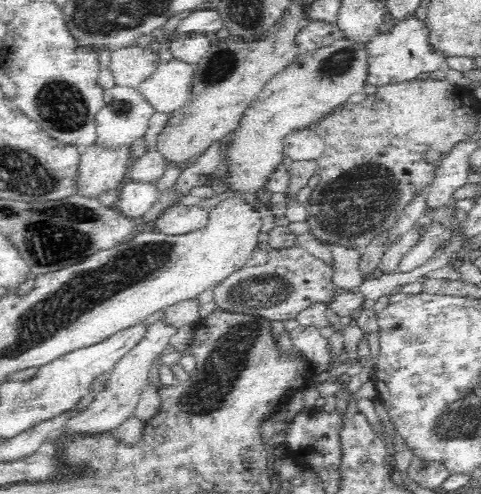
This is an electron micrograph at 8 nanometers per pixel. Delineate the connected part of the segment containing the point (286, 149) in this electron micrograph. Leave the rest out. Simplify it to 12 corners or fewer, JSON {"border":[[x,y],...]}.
{"border":[[312,126],[282,140],[282,154],[316,160],[325,148]]}

